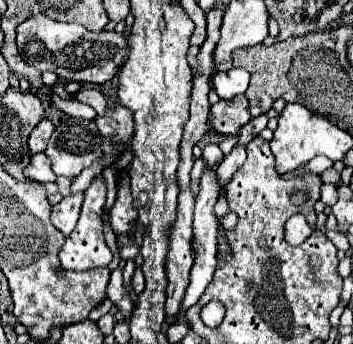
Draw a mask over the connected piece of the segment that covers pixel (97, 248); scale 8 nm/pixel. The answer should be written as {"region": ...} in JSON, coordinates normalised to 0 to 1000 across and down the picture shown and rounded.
{"region":[[[280,509],[275,520],[263,520],[252,549],[241,555],[241,584],[235,584],[235,602],[229,602],[224,648],[218,648],[212,672],[190,689],[178,724],[167,730],[167,753],[173,753],[173,770],[184,782],[246,788],[246,782],[269,782],[269,776],[303,776],[314,765],[320,735],[297,706],[292,648],[286,648],[286,625],[292,625],[292,608],[297,608],[297,573],[303,573],[303,526]]]}

